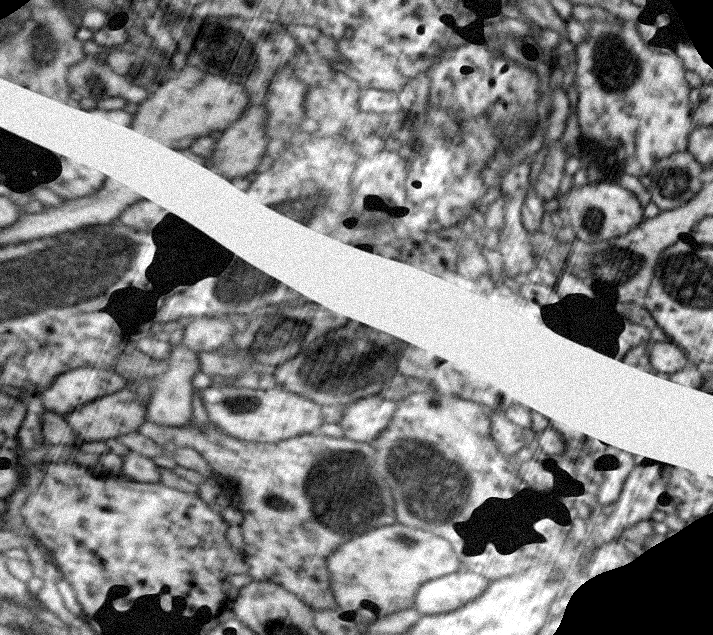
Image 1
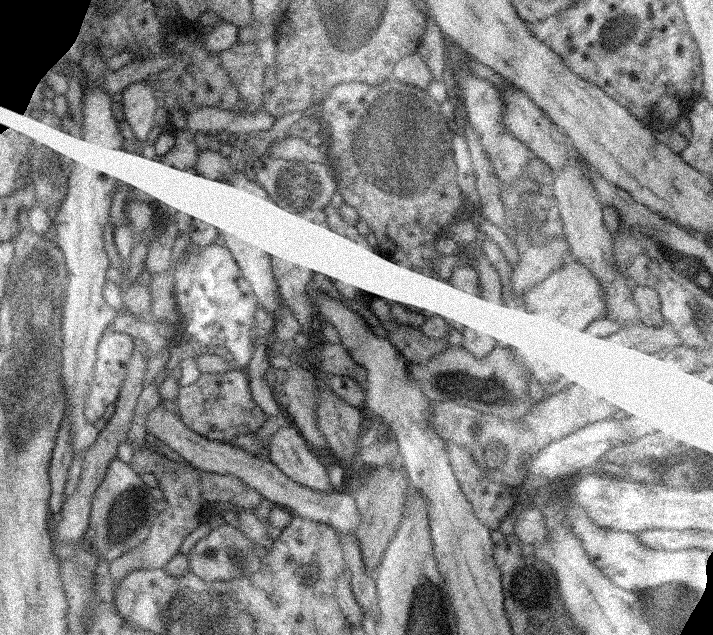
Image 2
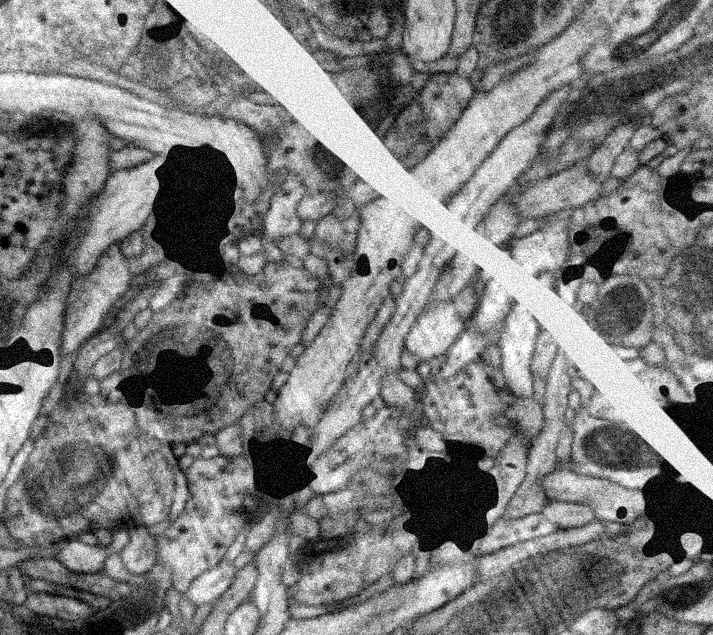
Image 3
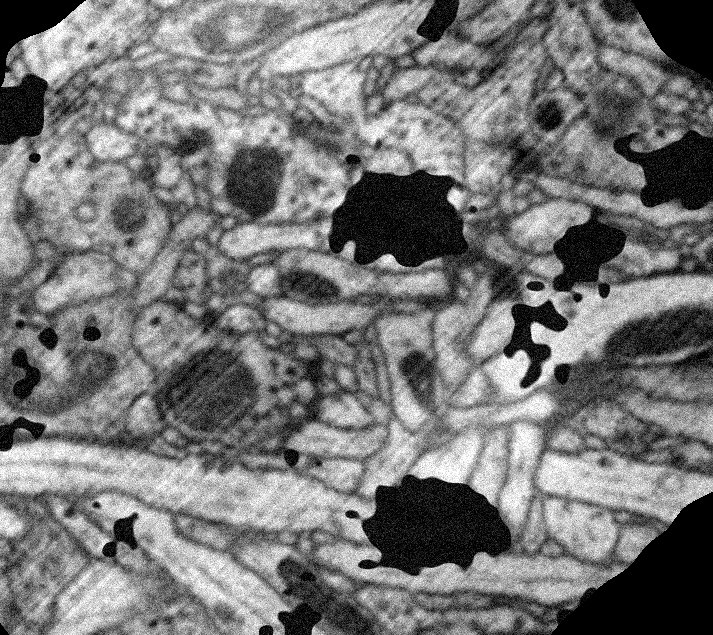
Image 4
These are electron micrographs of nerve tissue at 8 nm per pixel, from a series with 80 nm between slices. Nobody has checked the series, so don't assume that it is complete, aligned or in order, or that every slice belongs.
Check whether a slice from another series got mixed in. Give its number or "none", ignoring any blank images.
1

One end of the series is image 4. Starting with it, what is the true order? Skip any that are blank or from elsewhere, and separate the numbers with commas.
4, 2, 3

